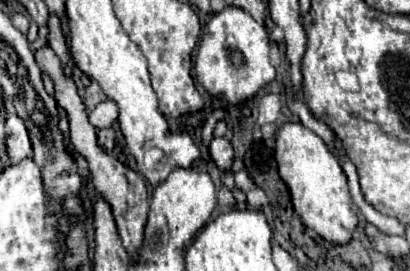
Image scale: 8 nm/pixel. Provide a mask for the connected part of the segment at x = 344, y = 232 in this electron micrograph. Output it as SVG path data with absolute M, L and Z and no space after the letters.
M286 122L276 134L276 162L302 224L330 244L348 244L360 220L354 212L346 174L322 138L300 122Z

